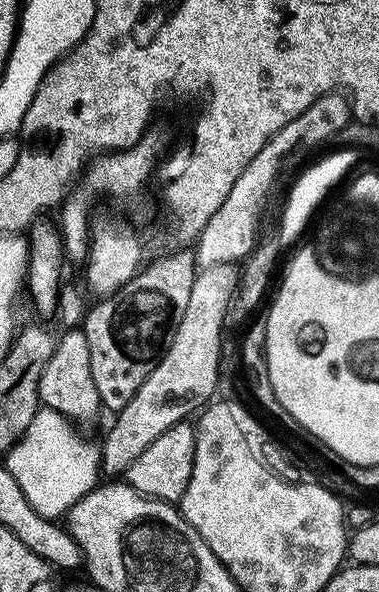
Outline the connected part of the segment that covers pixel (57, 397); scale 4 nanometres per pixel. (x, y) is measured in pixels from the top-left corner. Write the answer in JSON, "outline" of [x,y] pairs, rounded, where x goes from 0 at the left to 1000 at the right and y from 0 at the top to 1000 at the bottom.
{"outline":[[[193,552],[156,569],[135,613],[113,627],[103,667],[116,689],[142,691],[190,715],[245,711],[272,698],[261,654],[251,654],[251,627],[240,620],[240,579],[211,554]]]}

